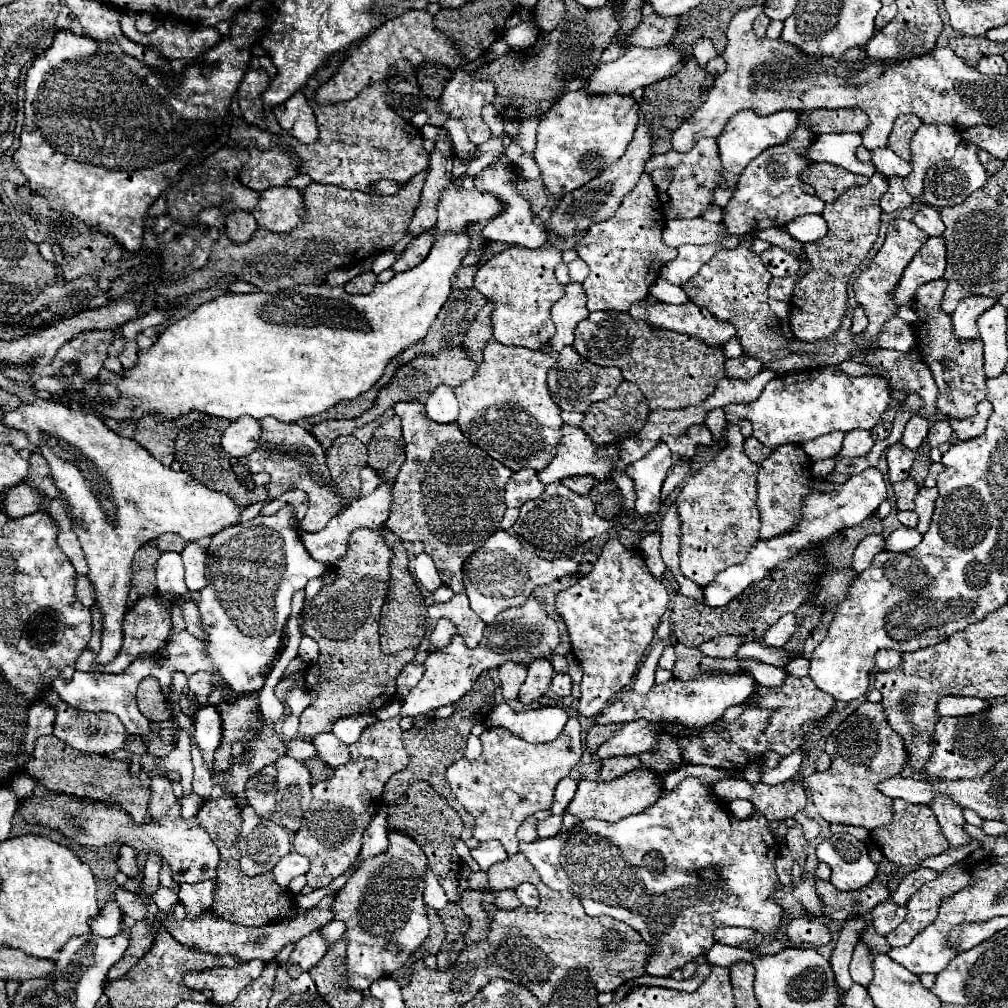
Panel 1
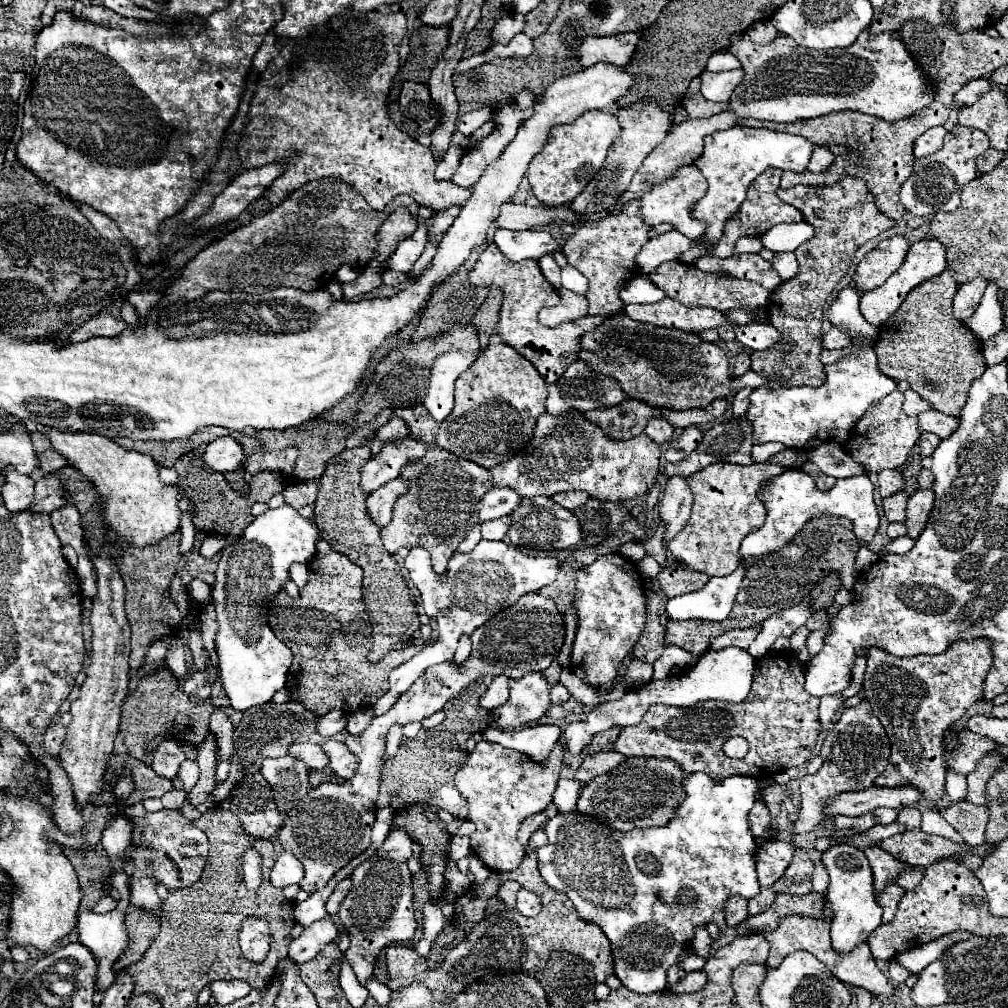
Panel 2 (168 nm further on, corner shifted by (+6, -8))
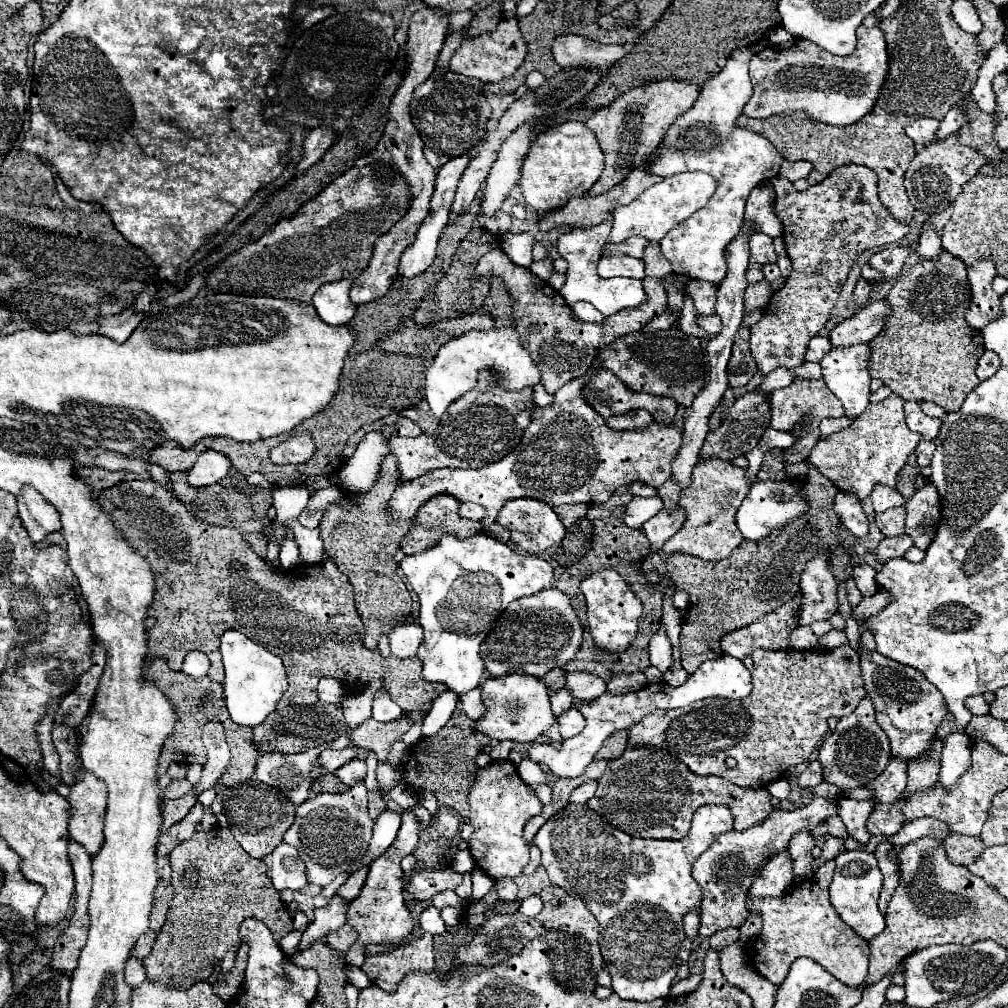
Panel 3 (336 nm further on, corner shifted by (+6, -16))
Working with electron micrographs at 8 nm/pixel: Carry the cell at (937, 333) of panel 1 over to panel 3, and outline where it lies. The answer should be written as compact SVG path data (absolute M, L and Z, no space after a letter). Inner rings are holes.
M942 250L936 260L920 260L890 288L886 302L890 314L882 332L868 342L870 376L880 378L904 400L936 402L946 412L962 406L962 400L980 380L974 374L978 356L984 352L982 332L968 326L964 314L972 302L966 264Z

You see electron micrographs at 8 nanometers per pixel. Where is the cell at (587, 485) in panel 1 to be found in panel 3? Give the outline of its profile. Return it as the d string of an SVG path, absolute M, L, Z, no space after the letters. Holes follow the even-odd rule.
M566 504L566 506L554 506L554 512L560 516L562 524L570 528L578 518L586 516L588 506L586 504Z

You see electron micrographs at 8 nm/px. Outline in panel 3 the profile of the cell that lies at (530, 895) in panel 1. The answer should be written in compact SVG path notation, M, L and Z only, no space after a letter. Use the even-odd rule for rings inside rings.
M530 896L520 902L520 912L524 916L538 916L540 910L542 910L542 900L538 896Z

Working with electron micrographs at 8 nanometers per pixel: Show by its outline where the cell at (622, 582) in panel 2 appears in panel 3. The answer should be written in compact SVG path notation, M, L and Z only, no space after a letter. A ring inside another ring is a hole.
M600 570L586 580L582 580L580 590L586 596L588 604L588 628L602 652L624 652L634 640L638 630L638 620L642 616L642 604L628 588L624 578L614 570Z

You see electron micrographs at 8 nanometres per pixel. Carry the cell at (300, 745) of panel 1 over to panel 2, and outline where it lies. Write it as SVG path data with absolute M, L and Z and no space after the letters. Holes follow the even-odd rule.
M304 742L304 744L292 744L288 748L288 754L302 760L308 768L316 768L316 770L322 770L328 760L324 756L324 752L320 750L318 744L312 744L312 742Z

